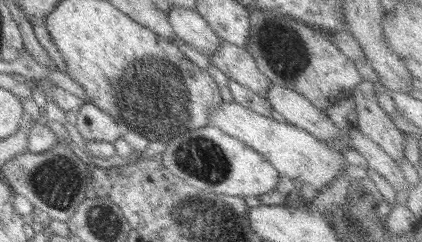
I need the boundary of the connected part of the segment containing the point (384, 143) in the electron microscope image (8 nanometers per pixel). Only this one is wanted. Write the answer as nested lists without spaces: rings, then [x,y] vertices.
[[[362,79],[348,96],[355,103],[355,128],[372,143],[378,145],[390,159],[400,164],[405,158],[402,132],[394,127],[388,115],[378,107],[372,84]]]

